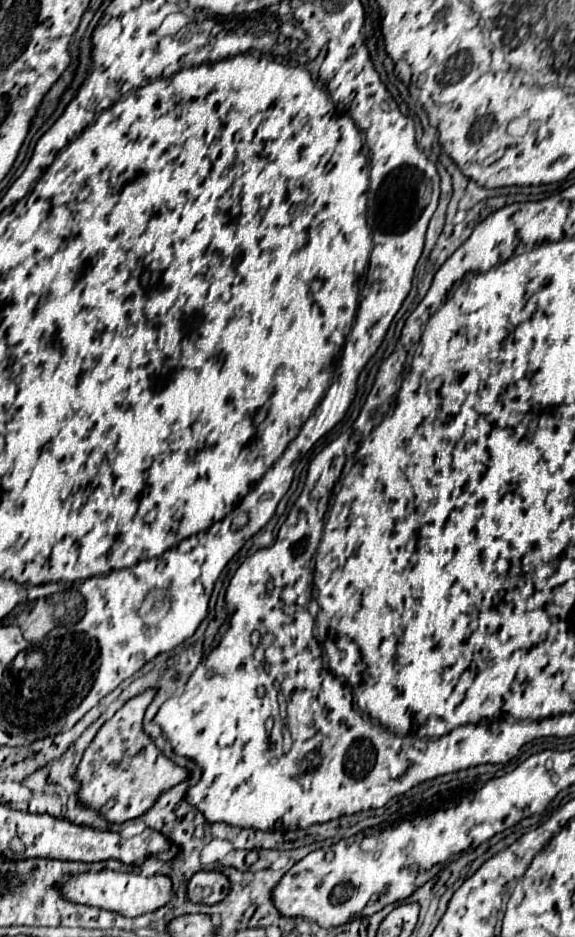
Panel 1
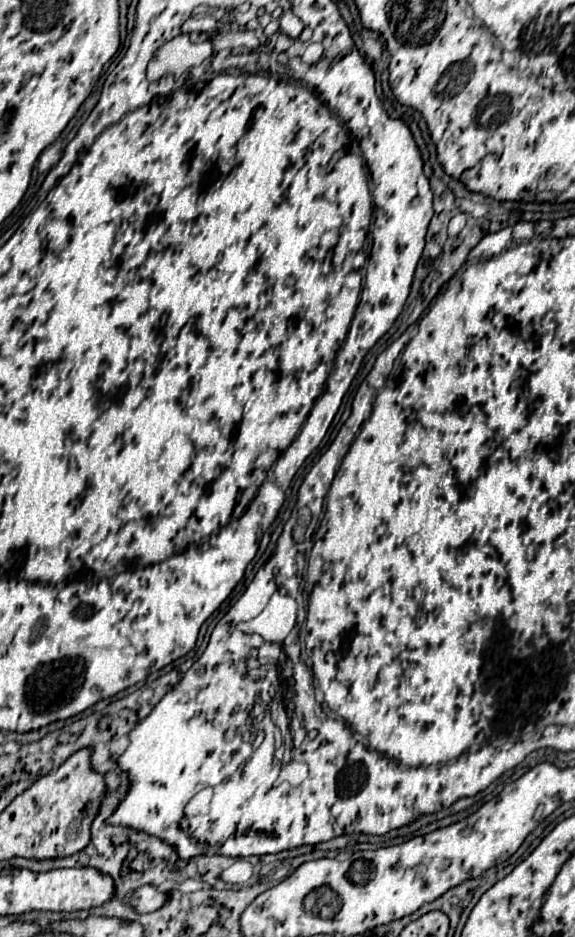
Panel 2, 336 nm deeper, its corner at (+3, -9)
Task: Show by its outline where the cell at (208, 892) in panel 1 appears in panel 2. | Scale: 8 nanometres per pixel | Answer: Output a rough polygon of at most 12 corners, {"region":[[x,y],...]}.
{"region":[[141,886],[131,906],[141,914],[155,912],[169,900],[157,886]]}

